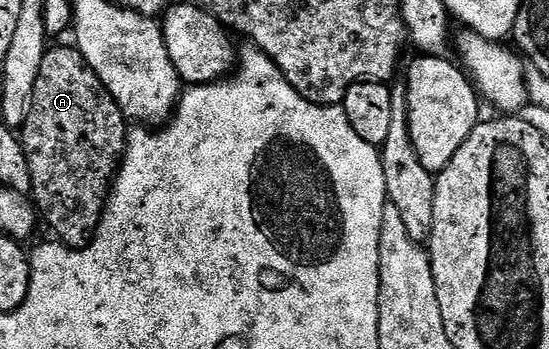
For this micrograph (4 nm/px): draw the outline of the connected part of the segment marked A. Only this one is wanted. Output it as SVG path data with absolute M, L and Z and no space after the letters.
M67 45L47 48L20 136L24 155L28 159L28 171L32 171L30 193L41 220L44 225L46 221L47 227L58 236L55 238L61 244L69 249L82 249L90 244L98 230L106 200L110 197L110 186L114 183L122 154L126 152L128 118L112 99L104 83L100 83L92 67L88 67L80 50Z

